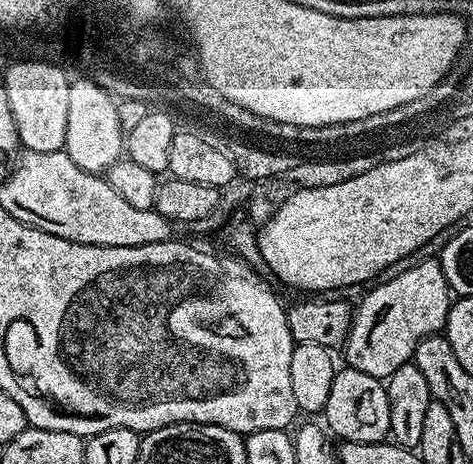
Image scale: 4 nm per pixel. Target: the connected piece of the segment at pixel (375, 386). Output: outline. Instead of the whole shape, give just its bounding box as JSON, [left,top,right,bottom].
[323,367,391,444]

